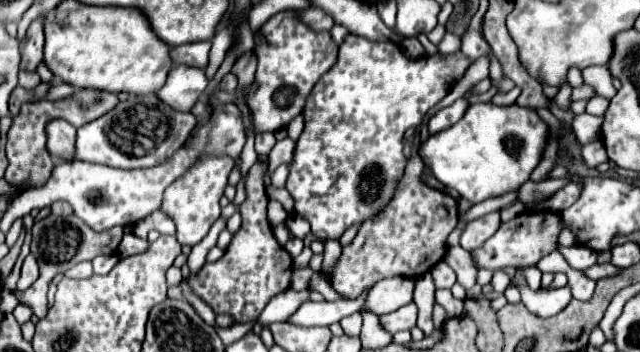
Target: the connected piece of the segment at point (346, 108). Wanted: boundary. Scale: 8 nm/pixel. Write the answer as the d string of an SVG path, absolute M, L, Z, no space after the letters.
M347 35L345 37L345 41L339 47L339 55L337 55L335 65L329 69L329 73L325 73L325 77L321 77L321 81L317 81L317 85L313 87L313 91L307 97L307 105L303 109L305 129L303 129L299 141L297 141L295 157L293 157L293 163L289 165L289 177L287 177L287 185L285 185L287 191L295 199L295 213L309 221L311 233L315 237L321 237L321 239L339 239L349 227L361 225L363 221L367 221L371 217L377 217L377 213L381 213L389 205L389 201L393 199L393 193L397 189L397 181L401 179L401 173L403 173L405 163L407 163L407 159L403 155L403 135L405 135L405 131L411 125L421 125L423 123L423 119L429 113L429 109L433 109L451 91L453 83L463 77L463 73L465 73L465 69L469 65L471 65L471 61L467 61L461 55L461 51L455 53L455 55L433 55L433 57L423 57L423 59L417 59L417 61L409 61L401 53L401 47L397 43L393 43L393 41L373 43L373 41L367 41L367 39L359 37L359 35Z

